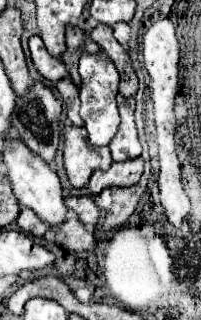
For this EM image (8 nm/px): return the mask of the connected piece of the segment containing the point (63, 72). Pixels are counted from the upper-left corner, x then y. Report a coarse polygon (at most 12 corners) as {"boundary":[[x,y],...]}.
{"boundary":[[38,35],[30,37],[32,63],[56,83],[68,75],[62,59],[50,55]]}

